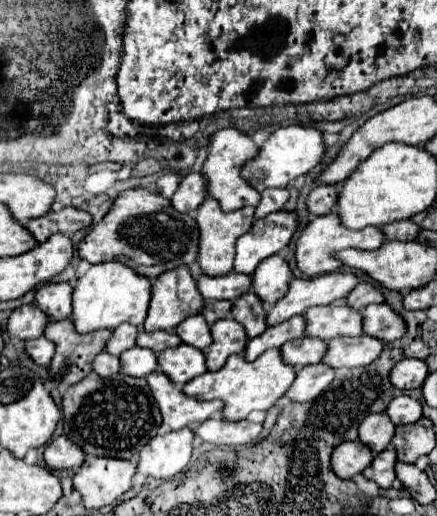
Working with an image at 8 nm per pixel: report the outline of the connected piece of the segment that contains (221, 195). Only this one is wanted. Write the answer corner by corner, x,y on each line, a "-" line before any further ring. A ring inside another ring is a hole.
222,129
216,131
214,135
210,135
210,143
208,143
208,155
206,161
202,165
202,175
206,179
206,191
208,197
214,197
222,211
234,211
234,209
242,209
246,205
256,207
260,201
260,193
252,191
252,187
248,187
244,183
244,179
240,177
240,167
254,157
256,145
252,143
252,139
236,129

